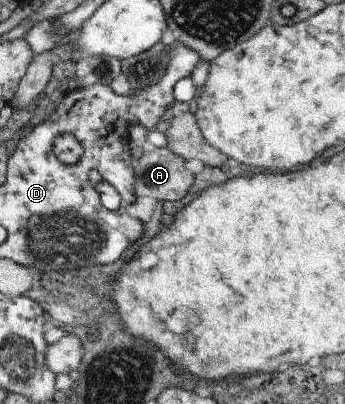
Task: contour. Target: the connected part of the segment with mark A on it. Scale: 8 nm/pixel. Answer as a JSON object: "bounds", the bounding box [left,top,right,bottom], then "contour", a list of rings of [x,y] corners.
{"bounds":[134,147,196,201],"contour":[[[147,147],[137,165],[134,165],[136,194],[167,201],[179,201],[187,197],[196,178],[187,169],[187,160],[169,147]]]}

